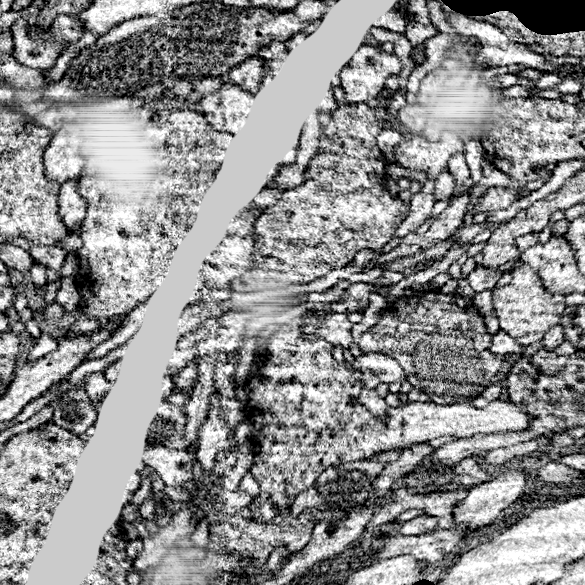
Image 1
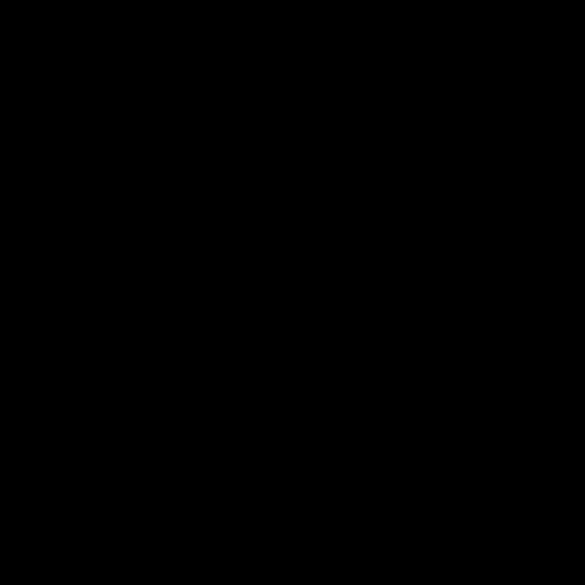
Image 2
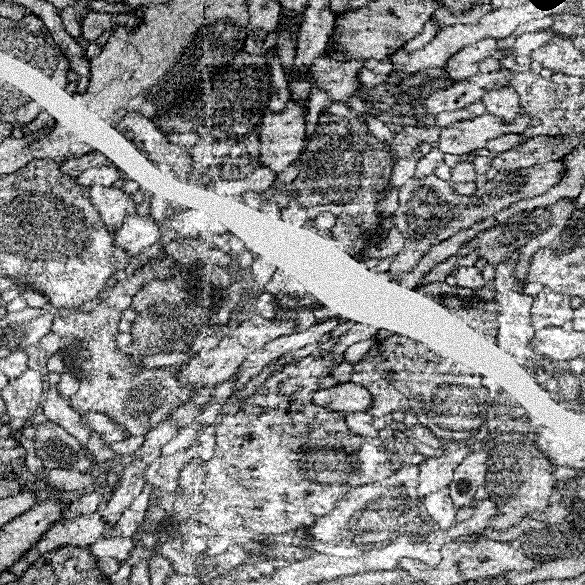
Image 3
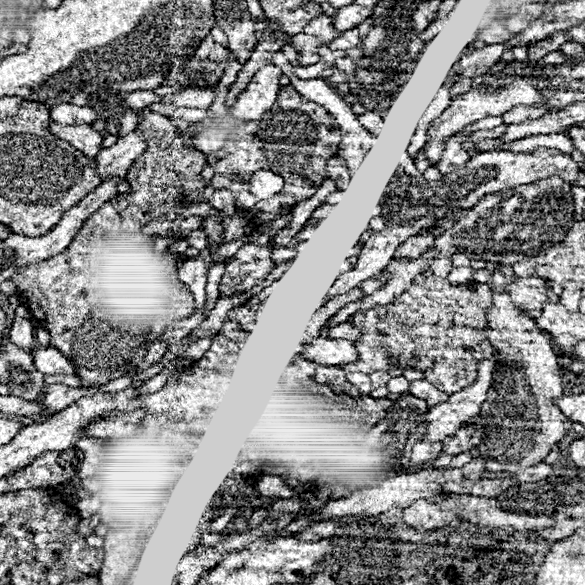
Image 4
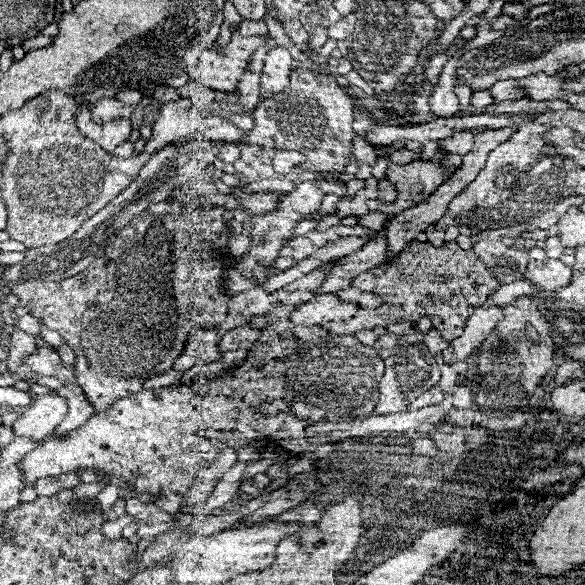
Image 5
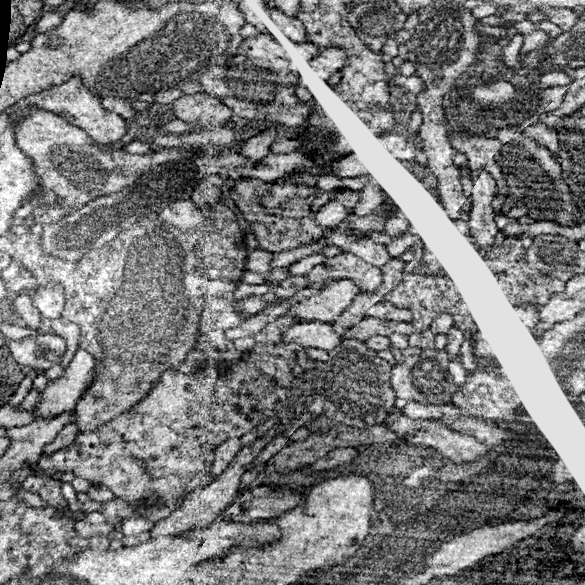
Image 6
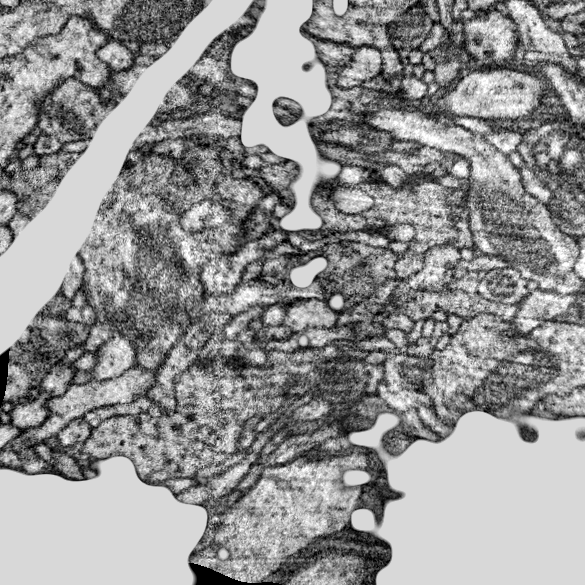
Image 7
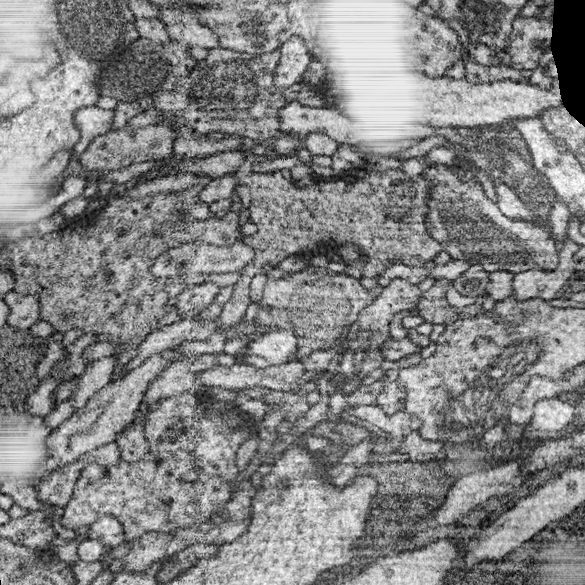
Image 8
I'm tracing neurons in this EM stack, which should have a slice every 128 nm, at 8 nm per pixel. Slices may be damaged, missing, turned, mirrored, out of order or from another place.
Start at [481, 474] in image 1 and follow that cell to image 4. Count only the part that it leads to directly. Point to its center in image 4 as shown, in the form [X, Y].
[423, 453]

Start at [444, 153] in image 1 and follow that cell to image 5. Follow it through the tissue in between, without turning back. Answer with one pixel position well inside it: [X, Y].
[584, 32]

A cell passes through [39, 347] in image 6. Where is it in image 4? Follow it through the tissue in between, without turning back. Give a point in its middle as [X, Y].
[48, 361]

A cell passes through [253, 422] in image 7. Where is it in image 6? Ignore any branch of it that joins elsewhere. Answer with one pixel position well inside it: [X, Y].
[228, 452]

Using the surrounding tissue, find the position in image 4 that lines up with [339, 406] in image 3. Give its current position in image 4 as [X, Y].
[337, 364]

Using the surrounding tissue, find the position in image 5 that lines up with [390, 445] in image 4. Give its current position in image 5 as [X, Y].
[400, 401]

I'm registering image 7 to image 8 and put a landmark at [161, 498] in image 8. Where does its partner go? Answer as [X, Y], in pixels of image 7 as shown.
[178, 453]

